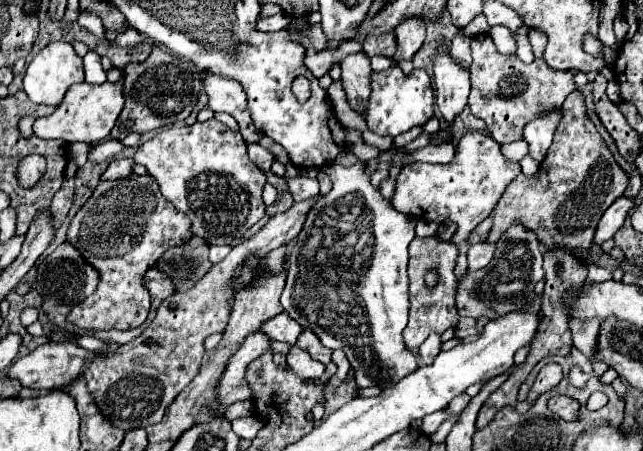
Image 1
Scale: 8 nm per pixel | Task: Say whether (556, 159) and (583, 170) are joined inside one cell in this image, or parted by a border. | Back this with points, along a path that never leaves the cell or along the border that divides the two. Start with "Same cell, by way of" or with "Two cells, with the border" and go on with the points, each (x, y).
Same cell, by way of (570, 165)

